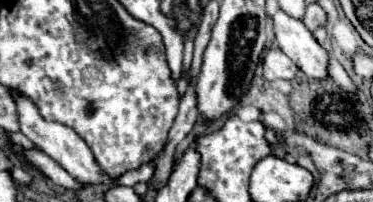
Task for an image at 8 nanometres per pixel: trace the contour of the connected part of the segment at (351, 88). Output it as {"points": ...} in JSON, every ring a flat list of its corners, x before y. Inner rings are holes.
{"points":[[330,60,328,72,329,76,344,92,349,94,356,93,356,85,339,62]]}

